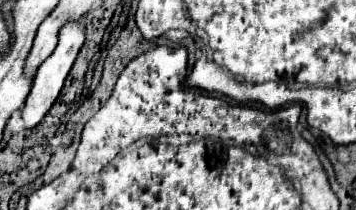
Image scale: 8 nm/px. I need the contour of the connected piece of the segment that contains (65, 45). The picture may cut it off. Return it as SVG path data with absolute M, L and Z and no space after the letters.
M75 19L75 21L67 21L63 25L63 29L59 31L59 43L55 47L55 51L51 53L51 57L47 61L43 61L43 65L37 69L37 75L33 79L33 87L31 87L31 93L25 101L25 107L23 107L23 121L25 121L25 127L35 127L43 117L45 113L51 109L51 105L55 103L57 95L61 93L63 89L63 83L75 63L75 57L79 53L79 49L83 47L85 43L85 19Z

